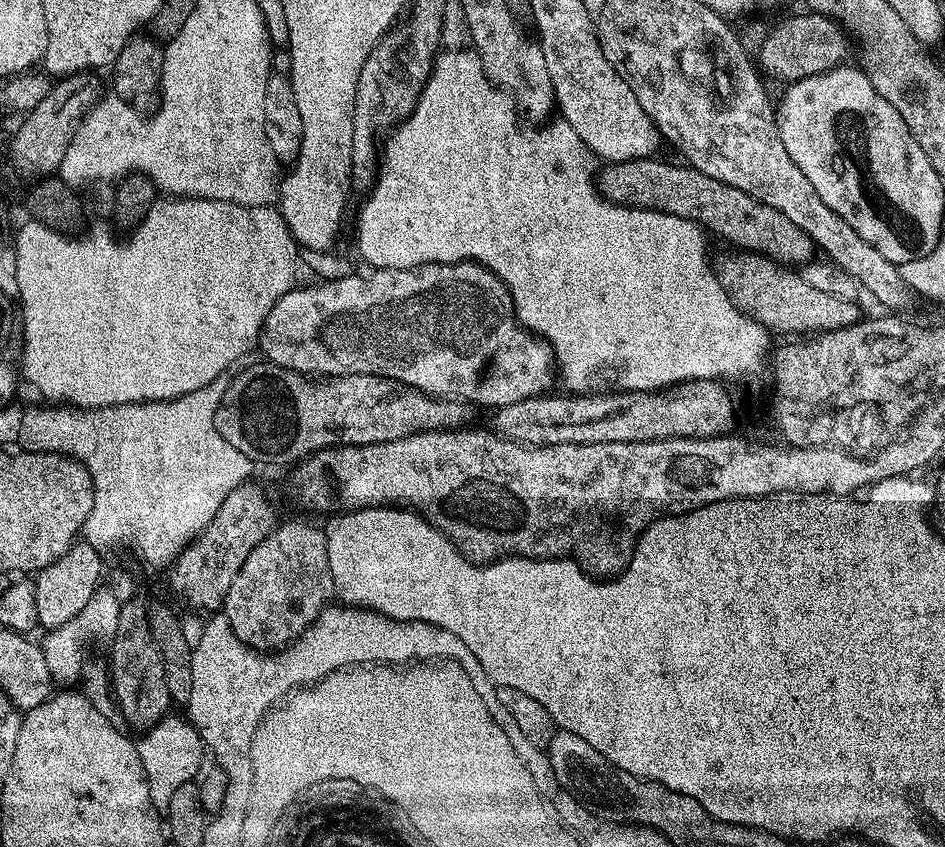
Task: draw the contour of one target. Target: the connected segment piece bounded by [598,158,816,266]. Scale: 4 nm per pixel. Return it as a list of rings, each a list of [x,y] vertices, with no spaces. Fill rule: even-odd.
[[[660,159],[623,160],[620,164],[605,163],[598,172],[598,187],[601,196],[614,204],[628,204],[632,208],[649,208],[666,216],[686,218],[690,222],[703,226],[709,233],[717,232],[722,239],[737,244],[740,247],[737,249],[759,254],[773,262],[796,266],[792,264],[802,264],[816,254],[816,247],[812,239],[778,210],[764,205],[763,202],[729,184],[723,184],[714,178],[704,176],[694,167],[675,168],[674,165],[667,164],[666,161]]]

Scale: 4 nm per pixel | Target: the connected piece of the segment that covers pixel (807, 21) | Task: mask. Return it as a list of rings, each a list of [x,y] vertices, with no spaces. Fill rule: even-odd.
[[[801,11],[801,16],[792,16],[781,24],[776,24],[764,36],[760,44],[760,53],[755,53],[754,60],[759,71],[769,81],[784,80],[791,82],[801,80],[814,74],[828,72],[845,63],[850,52],[850,37],[836,21],[821,12]]]

